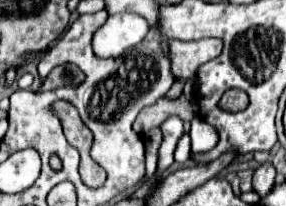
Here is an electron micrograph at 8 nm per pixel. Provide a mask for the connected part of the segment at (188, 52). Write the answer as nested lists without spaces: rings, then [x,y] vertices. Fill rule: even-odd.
[[[199,39],[199,41],[171,41],[171,71],[177,79],[187,81],[197,69],[217,57],[223,49],[221,39]]]

